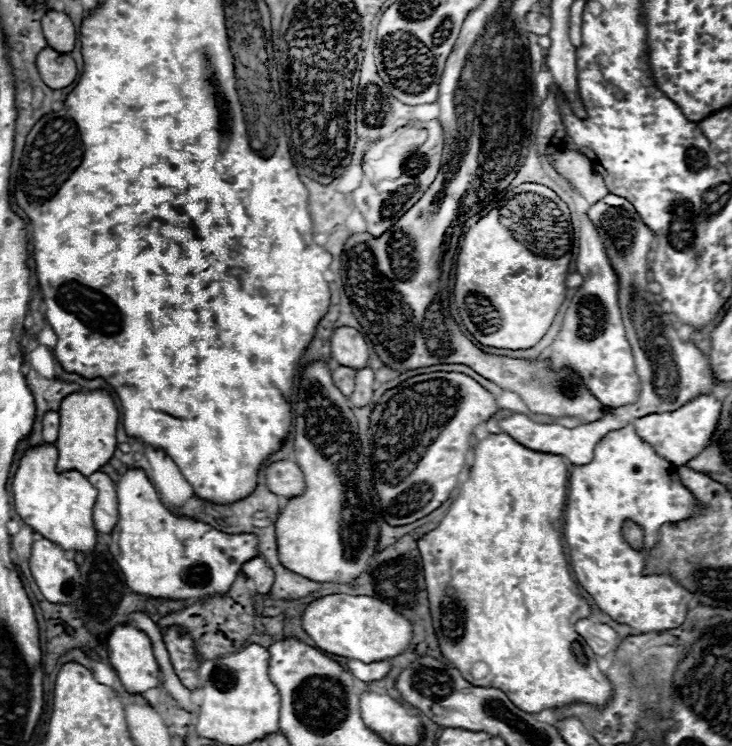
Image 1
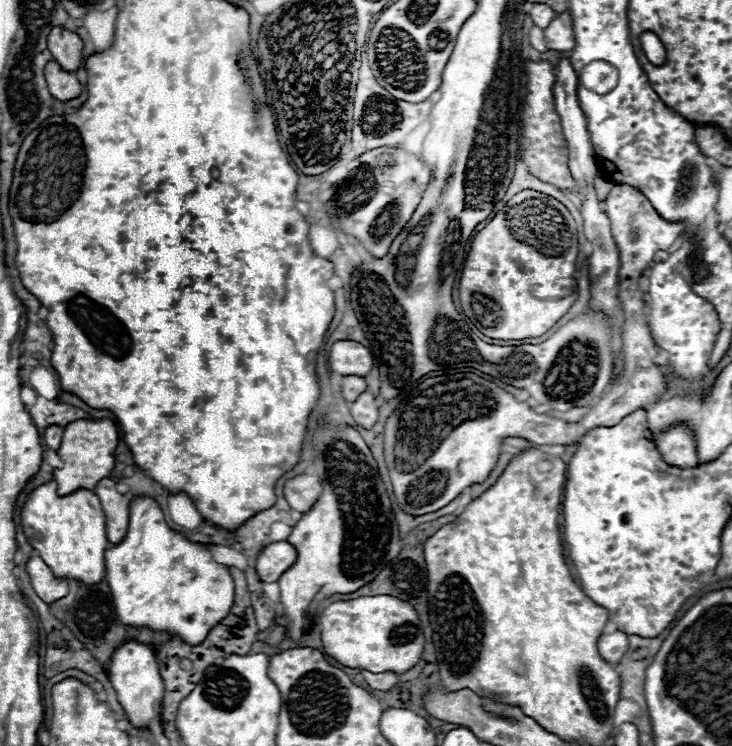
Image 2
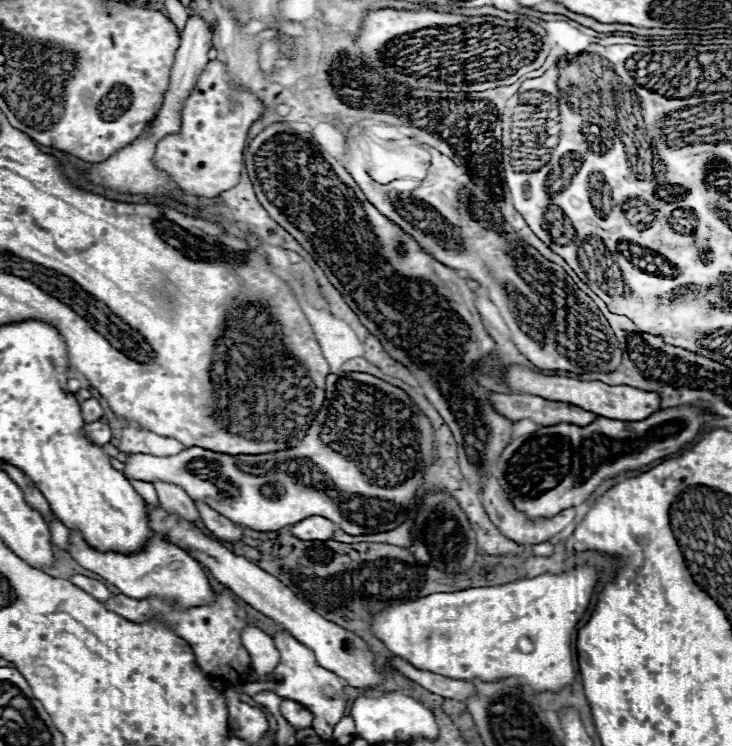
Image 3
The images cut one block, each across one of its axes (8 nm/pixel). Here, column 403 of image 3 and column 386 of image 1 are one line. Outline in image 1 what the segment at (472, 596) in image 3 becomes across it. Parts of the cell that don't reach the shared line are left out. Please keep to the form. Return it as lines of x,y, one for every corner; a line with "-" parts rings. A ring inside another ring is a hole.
322,596
306,606
302,616
302,628
324,652
362,660
366,664
376,660
388,660
400,654
412,642
412,624
394,608
390,608
390,604
372,596

